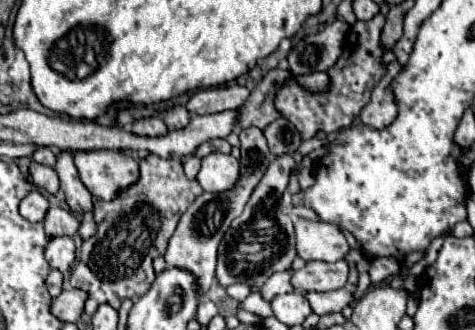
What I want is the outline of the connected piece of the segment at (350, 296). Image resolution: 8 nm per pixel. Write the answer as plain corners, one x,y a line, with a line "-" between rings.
350,265
348,282
339,290
331,292
305,292
305,298
309,300
315,314
331,314
341,312
345,306
354,302
354,293
358,282
358,271
354,265

